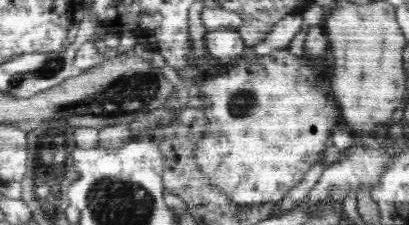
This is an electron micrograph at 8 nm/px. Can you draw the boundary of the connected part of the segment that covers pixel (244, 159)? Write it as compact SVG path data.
M288 47L273 51L268 55L258 56L257 59L250 61L242 59L227 72L215 75L214 77L203 78L202 83L199 85L199 98L204 102L202 111L206 114L207 121L209 121L209 130L198 143L194 158L196 158L196 164L202 170L202 174L210 179L210 184L216 186L216 188L220 188L230 200L234 201L234 204L238 204L243 208L244 206L263 206L270 202L280 202L292 187L304 179L304 174L318 161L318 153L323 153L326 149L326 141L328 141L328 137L330 137L338 123L339 109L335 107L332 97L322 89L320 71L319 60L316 60L312 64L312 60L309 57L306 57L306 55L298 57Z

